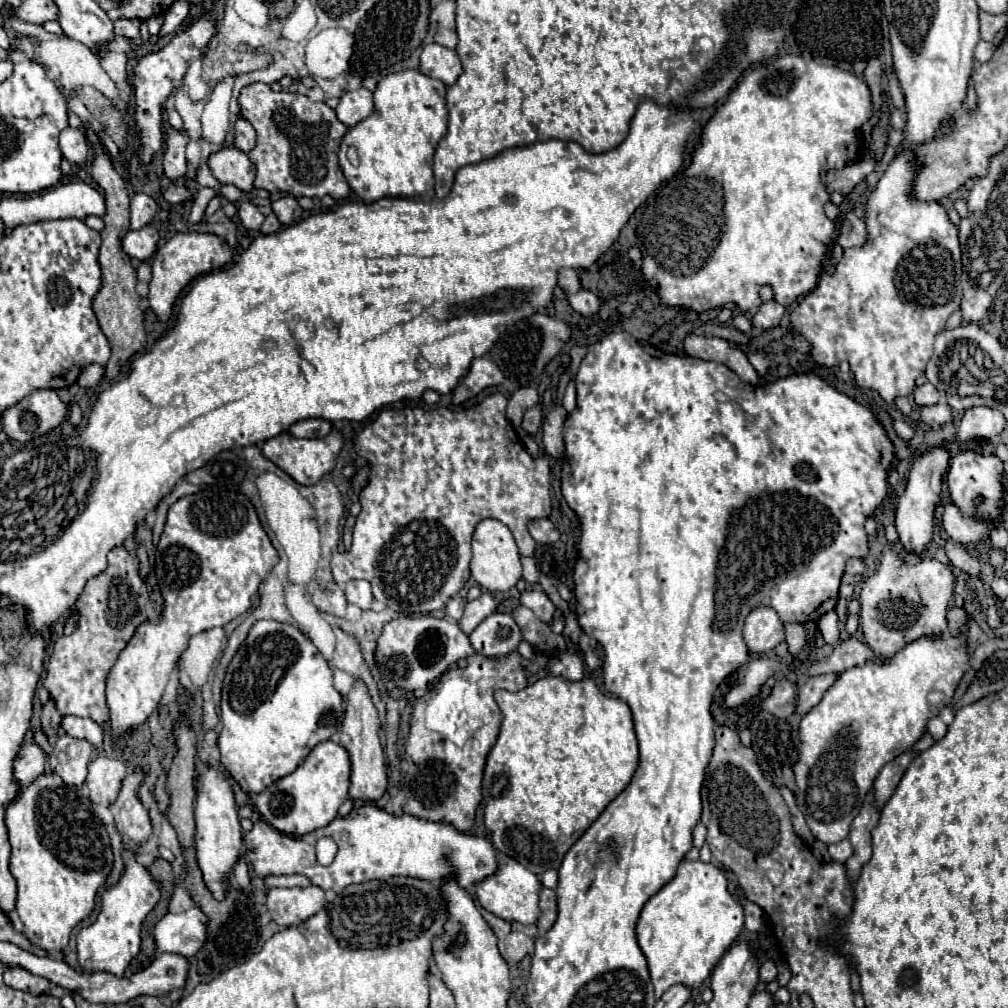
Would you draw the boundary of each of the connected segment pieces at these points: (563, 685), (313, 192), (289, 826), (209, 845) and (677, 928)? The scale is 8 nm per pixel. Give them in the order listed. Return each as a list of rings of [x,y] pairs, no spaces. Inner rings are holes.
[[[546,675],[516,693],[496,691],[494,699],[502,711],[502,725],[484,767],[484,823],[500,853],[514,857],[532,873],[542,875],[548,869],[560,867],[566,851],[630,783],[638,767],[632,713],[624,701],[602,693],[592,679],[570,683],[554,675]]]
[[[252,83],[246,85],[240,93],[240,109],[242,117],[256,129],[256,147],[248,153],[250,161],[256,165],[254,187],[266,189],[268,193],[290,193],[294,197],[324,197],[330,195],[334,199],[342,199],[348,195],[350,187],[342,175],[338,165],[338,145],[342,135],[348,131],[344,123],[340,123],[326,103],[312,103],[308,97],[300,93],[286,93],[286,91],[272,91],[266,83]]]
[[[322,741],[310,751],[310,755],[298,765],[294,773],[278,779],[266,791],[256,795],[254,807],[260,811],[264,821],[280,833],[302,837],[314,829],[326,827],[332,819],[336,819],[340,805],[348,799],[348,787],[350,759],[346,749],[334,741]]]
[[[206,769],[202,777],[202,791],[196,797],[194,819],[196,819],[196,835],[194,835],[196,857],[198,857],[198,867],[202,869],[206,887],[210,889],[210,893],[214,893],[214,897],[226,897],[226,885],[232,885],[230,875],[236,863],[240,861],[242,831],[240,831],[232,787],[222,777],[222,773],[214,769]]]
[[[682,861],[674,879],[642,907],[636,937],[648,961],[657,998],[672,985],[686,985],[688,989],[700,987],[718,959],[738,939],[744,913],[736,897],[728,893],[728,875],[730,873],[722,873],[714,863]]]

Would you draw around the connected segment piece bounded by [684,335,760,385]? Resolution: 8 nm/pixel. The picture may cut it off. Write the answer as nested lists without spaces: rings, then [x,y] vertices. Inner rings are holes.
[[[686,335],[684,339],[684,351],[690,357],[698,357],[698,359],[708,359],[708,361],[716,361],[726,365],[728,369],[732,369],[742,381],[756,385],[758,383],[758,373],[756,369],[750,365],[750,361],[746,359],[746,355],[730,345],[726,339],[720,337],[700,337],[700,335]]]

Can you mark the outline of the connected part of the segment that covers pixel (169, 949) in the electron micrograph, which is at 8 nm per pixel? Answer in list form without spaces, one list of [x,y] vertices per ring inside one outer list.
[[[198,907],[176,915],[168,913],[154,927],[154,939],[162,953],[192,957],[206,943],[206,915]]]

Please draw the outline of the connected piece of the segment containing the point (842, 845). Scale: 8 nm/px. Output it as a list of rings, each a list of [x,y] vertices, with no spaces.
[[[842,839],[838,843],[832,843],[828,845],[828,853],[832,857],[832,861],[838,861],[838,863],[844,863],[850,855],[852,855],[852,845],[848,839]]]

